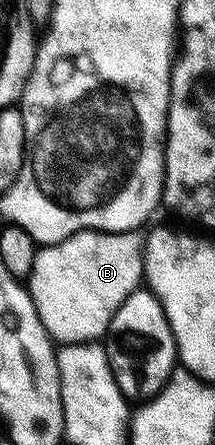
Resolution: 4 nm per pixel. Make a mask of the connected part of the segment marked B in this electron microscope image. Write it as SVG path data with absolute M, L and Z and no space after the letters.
M82 230L79 234L73 234L71 238L64 239L63 242L57 242L54 246L42 246L34 251L34 267L28 279L28 289L30 298L34 302L34 306L38 309L38 315L46 330L50 333L51 339L55 343L65 344L73 342L93 342L101 339L106 331L110 328L112 316L120 308L120 304L124 304L124 300L128 300L128 296L134 290L139 289L142 277L142 247L144 238L138 230L125 230L124 232L116 232L115 234L107 234L105 230Z

